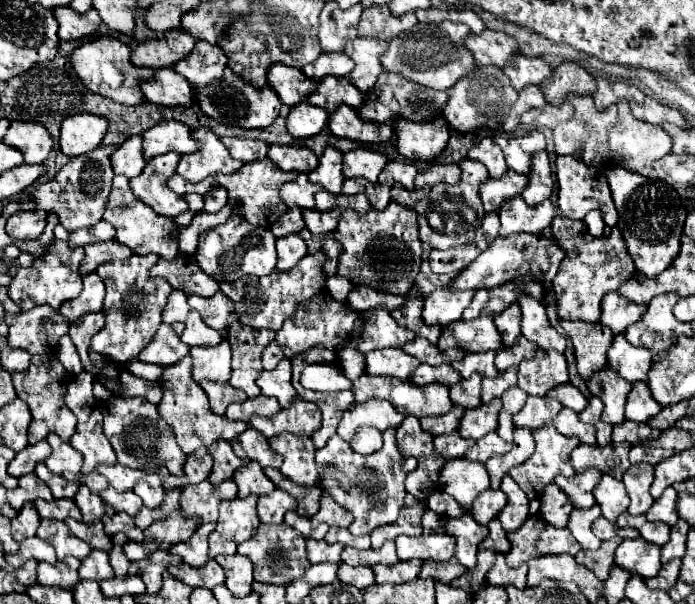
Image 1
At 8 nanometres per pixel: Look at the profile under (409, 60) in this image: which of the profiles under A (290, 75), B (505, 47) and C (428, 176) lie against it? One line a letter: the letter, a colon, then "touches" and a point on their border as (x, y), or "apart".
A: apart
B: touches (469, 49)
C: apart

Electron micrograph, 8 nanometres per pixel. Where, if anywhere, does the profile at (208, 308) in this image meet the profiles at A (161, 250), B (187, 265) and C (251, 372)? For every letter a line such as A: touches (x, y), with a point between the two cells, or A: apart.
A: apart
B: touches (203, 296)
C: touches (229, 325)

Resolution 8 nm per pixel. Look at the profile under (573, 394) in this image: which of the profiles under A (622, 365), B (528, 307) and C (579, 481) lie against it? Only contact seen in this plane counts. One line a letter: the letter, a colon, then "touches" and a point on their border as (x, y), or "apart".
A: apart
B: apart
C: apart

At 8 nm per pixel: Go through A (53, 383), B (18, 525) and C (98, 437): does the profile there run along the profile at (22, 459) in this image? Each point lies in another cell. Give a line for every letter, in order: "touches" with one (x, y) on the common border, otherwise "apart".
A: touches (36, 442)
B: apart
C: apart

